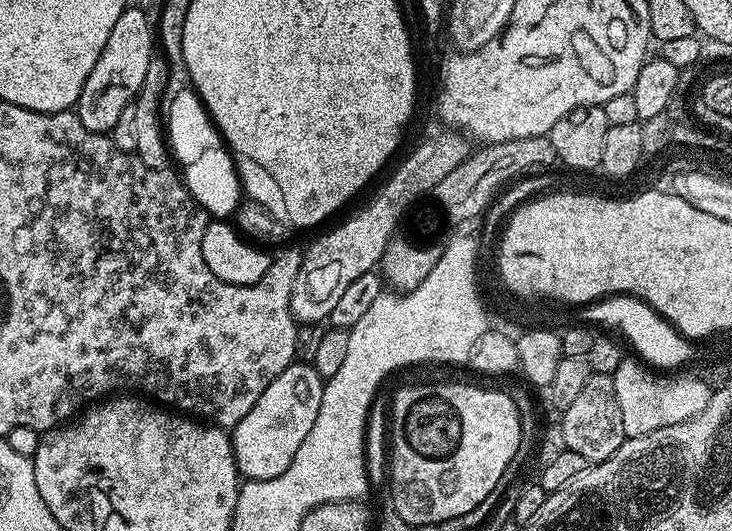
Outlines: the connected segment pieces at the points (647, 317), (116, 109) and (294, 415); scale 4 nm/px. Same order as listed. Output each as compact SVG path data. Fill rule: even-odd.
M627 294L603 297L598 301L586 304L582 309L585 323L602 324L616 327L634 346L635 352L645 363L658 370L676 370L676 368L692 359L696 348L689 337L682 335L655 308L650 307L644 300Z
M139 6L125 8L122 18L114 22L114 30L110 30L110 38L106 38L106 46L102 46L102 54L98 54L98 62L94 62L94 70L90 70L90 78L86 78L86 86L82 86L82 94L78 94L74 105L76 116L86 130L111 133L122 110L143 91L146 72L157 48L153 21Z
M293 362L289 368L282 370L270 386L254 402L250 414L242 418L235 428L231 429L232 449L236 459L236 469L244 480L269 480L278 478L290 462L294 462L294 454L298 454L298 446L310 434L310 426L314 426L314 418L318 418L318 406L322 406L322 390L324 380L311 363Z

